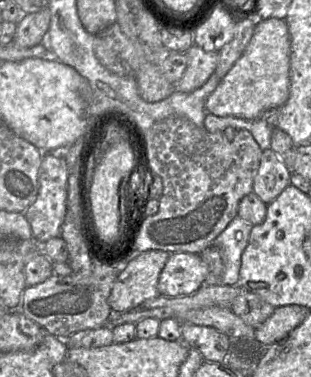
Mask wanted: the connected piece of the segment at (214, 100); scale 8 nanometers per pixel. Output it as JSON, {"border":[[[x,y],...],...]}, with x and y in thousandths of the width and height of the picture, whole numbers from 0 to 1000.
{"border":[[[916,50],[823,53],[817,90],[791,130],[730,196],[707,212],[659,271],[666,300],[704,310],[759,308],[820,316],[846,297],[910,279],[932,236],[932,93]]]}

